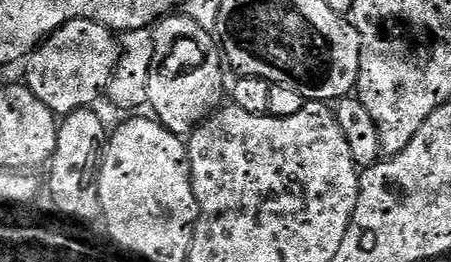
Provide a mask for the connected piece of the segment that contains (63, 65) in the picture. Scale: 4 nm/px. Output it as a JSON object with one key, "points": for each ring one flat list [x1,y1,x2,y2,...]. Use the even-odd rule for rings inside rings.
{"points":[[71,20,66,22,56,32,51,32,43,42,27,57,28,73,22,77,23,83,43,102,52,113,63,118,83,108,91,108,97,102,99,96,107,93,111,80,115,78,115,72,120,62,120,41,117,33,111,28,102,26,93,20]]}

